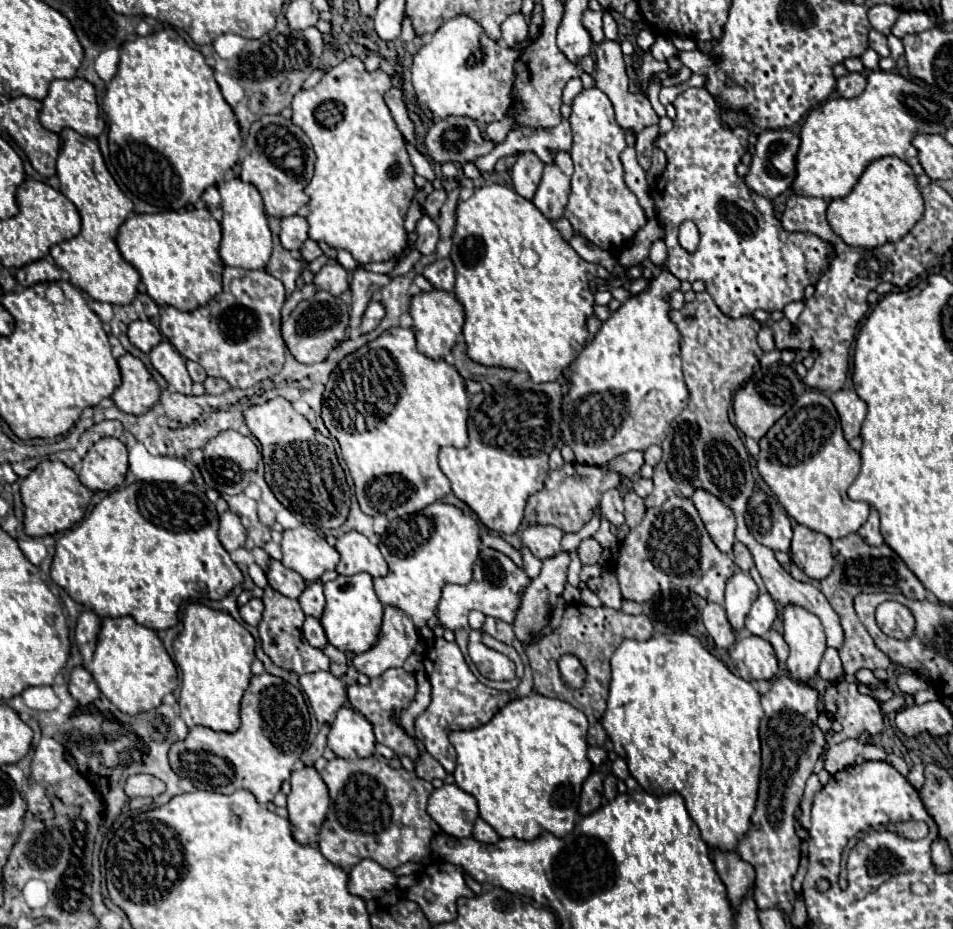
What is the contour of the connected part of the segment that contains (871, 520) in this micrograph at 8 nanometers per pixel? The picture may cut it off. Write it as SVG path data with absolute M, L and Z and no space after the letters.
M872 508L870 510L870 516L868 516L868 520L866 520L866 524L858 530L858 534L868 542L868 544L872 544L872 546L880 546L880 544L884 544L884 540L882 540L882 534L880 534L880 522L878 522L878 512Z

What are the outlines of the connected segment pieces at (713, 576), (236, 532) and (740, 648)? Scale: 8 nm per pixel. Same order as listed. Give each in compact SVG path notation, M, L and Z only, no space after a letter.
M668 498L662 506L658 508L648 508L646 516L642 520L642 524L638 524L636 528L630 530L628 538L620 544L620 556L614 562L614 572L620 580L620 590L622 596L626 600L634 600L634 602L646 602L650 600L656 592L660 592L662 588L668 588L670 582L674 588L688 588L690 592L712 600L716 604L724 604L724 588L728 582L728 576L732 576L732 572L738 572L740 568L732 562L732 558L728 554L722 554L716 544L710 540L694 504L690 498Z
M226 510L220 516L220 530L218 530L218 540L222 542L222 546L228 552L232 552L232 550L236 550L236 548L240 548L240 546L246 544L246 536L248 536L248 532L242 526L238 514Z
M744 636L740 638L732 652L730 658L738 670L738 674L746 680L770 680L776 678L778 674L778 660L774 654L774 648L768 640L760 636Z

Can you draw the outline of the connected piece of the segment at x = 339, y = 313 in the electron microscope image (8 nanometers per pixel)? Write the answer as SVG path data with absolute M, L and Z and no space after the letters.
M316 292L314 296L302 300L292 310L288 320L282 324L282 338L298 362L314 364L326 360L330 350L334 350L344 340L346 328L348 328L348 306L328 292Z

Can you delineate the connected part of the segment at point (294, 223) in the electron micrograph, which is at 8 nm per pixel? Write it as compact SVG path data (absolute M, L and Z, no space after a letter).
M304 216L282 218L280 244L286 250L298 250L304 240L308 240L308 222L306 222L306 218Z

